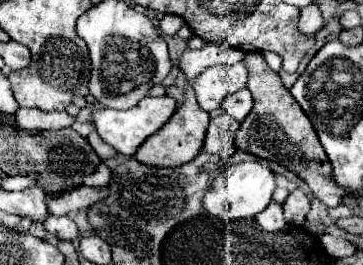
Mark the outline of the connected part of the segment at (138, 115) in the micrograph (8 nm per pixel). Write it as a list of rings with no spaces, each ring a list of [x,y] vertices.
[[[161,96],[161,98],[143,98],[137,106],[129,108],[129,110],[111,110],[111,108],[97,108],[91,114],[91,122],[95,124],[99,136],[111,144],[119,154],[125,156],[133,156],[137,152],[137,148],[145,142],[145,138],[149,138],[153,132],[157,132],[175,112],[177,102],[169,96]]]

